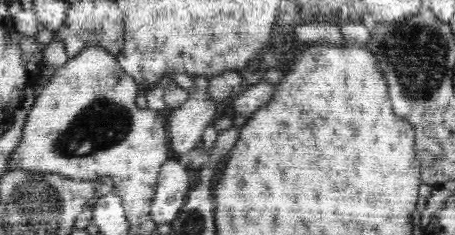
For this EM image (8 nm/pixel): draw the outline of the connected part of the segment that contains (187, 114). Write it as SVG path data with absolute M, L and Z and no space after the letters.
M196 77L194 81L189 99L168 117L170 149L179 156L196 148L204 129L214 123L219 104L208 95L208 79Z

